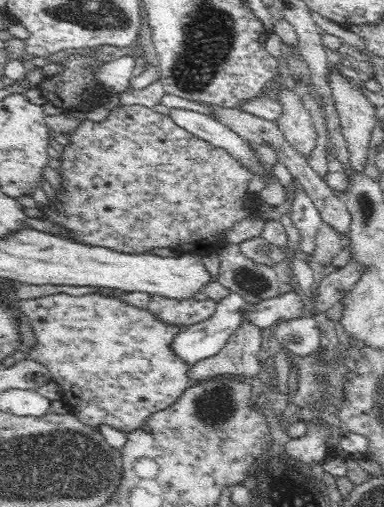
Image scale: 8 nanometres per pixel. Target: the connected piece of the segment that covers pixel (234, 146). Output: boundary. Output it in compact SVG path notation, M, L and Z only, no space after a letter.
M171 108L169 116L181 128L209 144L221 147L229 156L235 159L247 173L273 181L269 168L263 164L257 155L256 148L248 140L239 136L234 130L214 118L187 109Z

